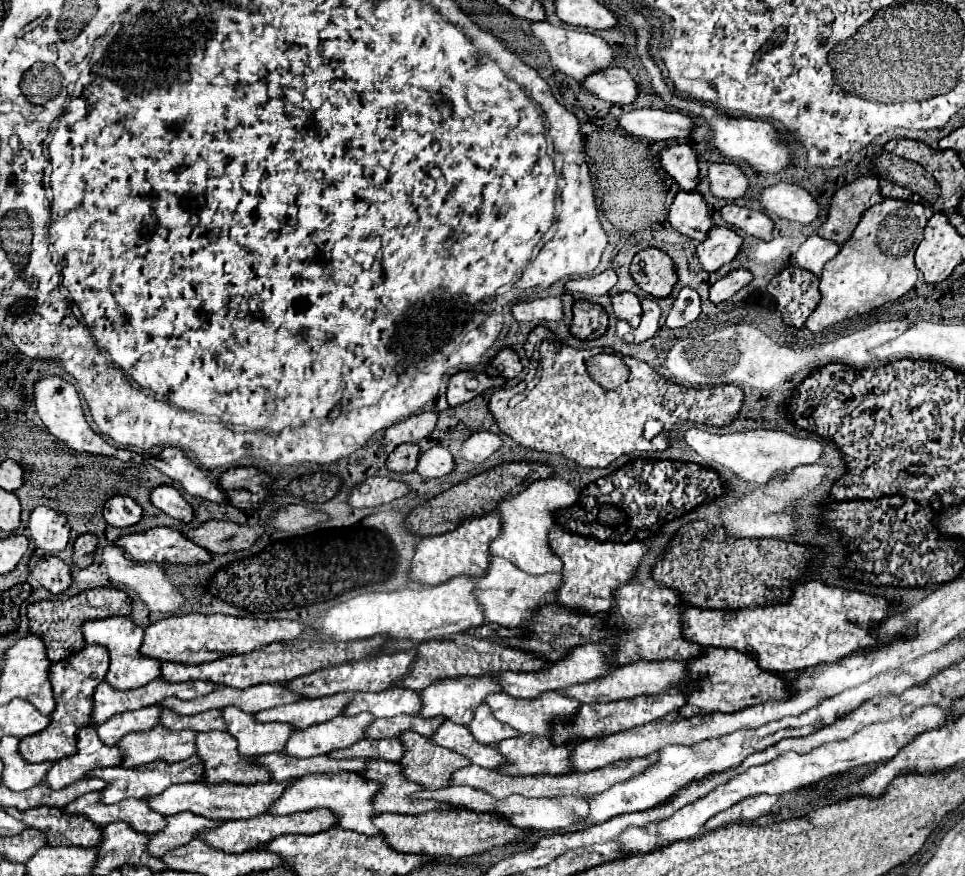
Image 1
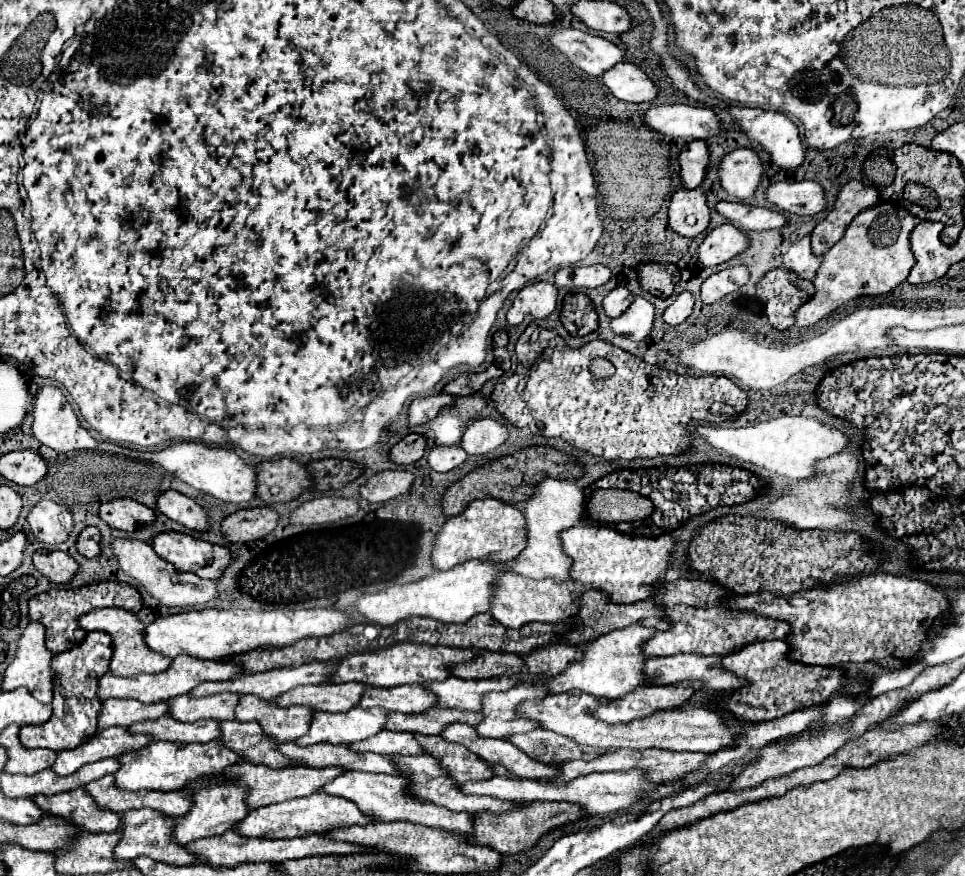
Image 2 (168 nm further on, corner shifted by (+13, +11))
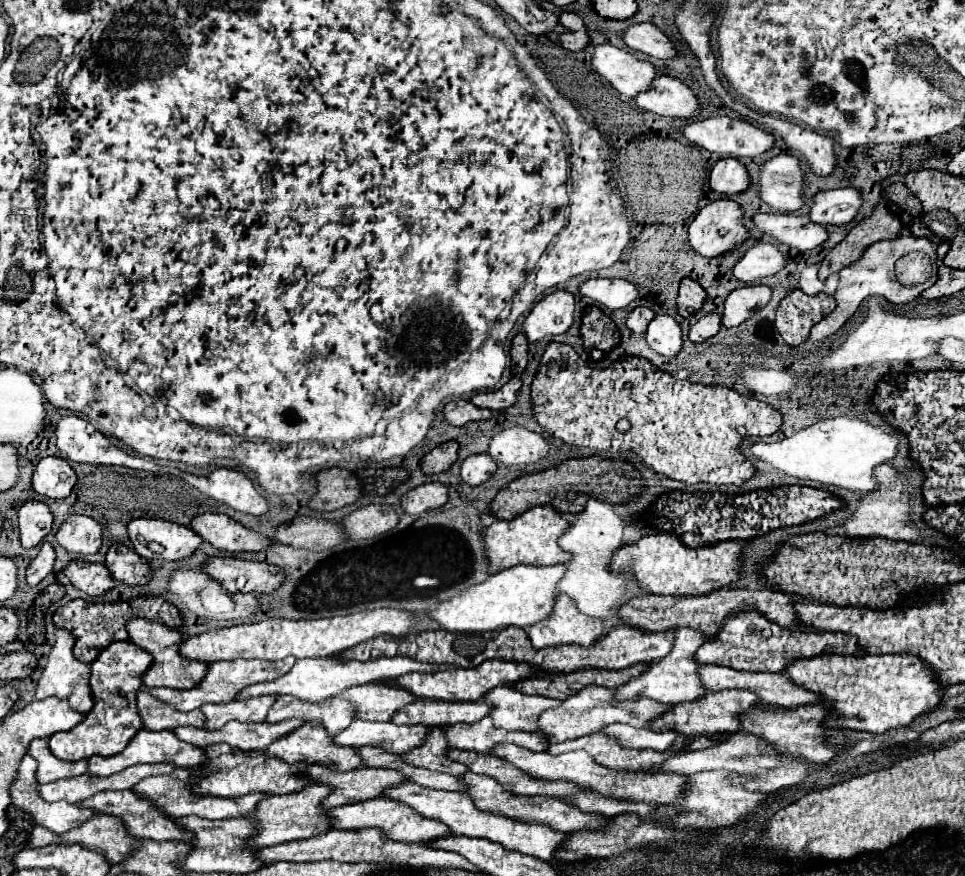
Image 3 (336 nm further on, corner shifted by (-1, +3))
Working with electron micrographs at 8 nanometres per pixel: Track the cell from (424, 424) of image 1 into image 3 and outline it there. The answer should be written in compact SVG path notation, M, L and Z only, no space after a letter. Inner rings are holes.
M456 399L456 401L446 403L442 413L444 413L444 419L446 419L450 425L464 425L464 423L468 423L468 421L490 419L490 417L494 417L498 411L476 407L474 403L466 401L466 399Z

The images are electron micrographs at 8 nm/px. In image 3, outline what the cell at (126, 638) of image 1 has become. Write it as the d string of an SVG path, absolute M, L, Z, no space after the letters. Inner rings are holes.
M130 619L126 623L128 631L128 641L132 641L136 647L148 651L154 661L148 667L148 671L142 675L142 685L146 687L172 687L172 689L190 689L194 687L204 675L208 663L198 663L198 661L188 661L178 655L178 643L182 641L182 635L176 629L170 629L162 623L156 621L146 621L146 619Z

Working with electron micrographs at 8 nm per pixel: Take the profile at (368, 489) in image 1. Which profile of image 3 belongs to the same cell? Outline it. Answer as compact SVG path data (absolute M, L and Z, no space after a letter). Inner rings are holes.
M424 483L424 485L418 485L412 491L408 491L400 499L400 507L404 513L420 515L424 511L442 507L446 503L446 499L448 499L448 491L442 483Z

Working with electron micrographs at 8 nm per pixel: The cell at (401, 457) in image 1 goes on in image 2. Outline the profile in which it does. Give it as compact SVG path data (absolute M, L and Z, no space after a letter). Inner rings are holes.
M412 433L392 447L390 459L398 465L410 465L416 463L424 453L426 453L426 439L418 433Z

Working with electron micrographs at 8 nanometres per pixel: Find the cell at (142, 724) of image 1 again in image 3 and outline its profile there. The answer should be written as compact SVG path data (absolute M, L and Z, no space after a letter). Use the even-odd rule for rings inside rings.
M140 691L138 695L138 715L142 719L142 725L146 731L162 731L162 729L174 729L178 725L192 725L192 727L204 727L204 715L200 709L180 713L174 711L170 705L152 699L146 691Z

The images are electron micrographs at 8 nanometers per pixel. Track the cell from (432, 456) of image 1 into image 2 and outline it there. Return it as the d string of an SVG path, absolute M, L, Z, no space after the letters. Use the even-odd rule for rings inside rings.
M436 447L428 453L428 463L434 471L452 471L460 463L464 463L468 453L462 447Z

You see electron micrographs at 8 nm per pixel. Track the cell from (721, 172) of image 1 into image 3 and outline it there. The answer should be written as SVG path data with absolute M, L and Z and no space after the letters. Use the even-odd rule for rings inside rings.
M780 153L760 165L760 199L778 213L802 207L802 169L796 157Z

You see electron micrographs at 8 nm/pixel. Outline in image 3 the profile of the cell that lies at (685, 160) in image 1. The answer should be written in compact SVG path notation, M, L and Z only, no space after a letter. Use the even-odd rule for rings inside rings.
M718 159L708 177L710 189L716 193L740 193L744 191L750 181L746 167L738 159Z

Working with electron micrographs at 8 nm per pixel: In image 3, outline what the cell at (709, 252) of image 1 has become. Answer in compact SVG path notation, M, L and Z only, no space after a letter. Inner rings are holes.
M758 241L738 259L738 263L732 267L732 275L744 283L752 283L756 279L776 275L782 267L784 267L782 253L772 243Z

